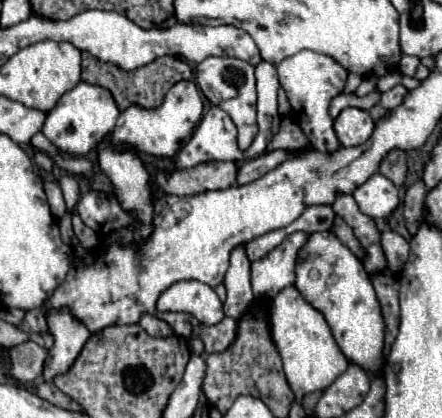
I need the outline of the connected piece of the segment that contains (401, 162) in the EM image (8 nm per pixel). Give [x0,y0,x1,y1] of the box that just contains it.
[380,150,406,186]

